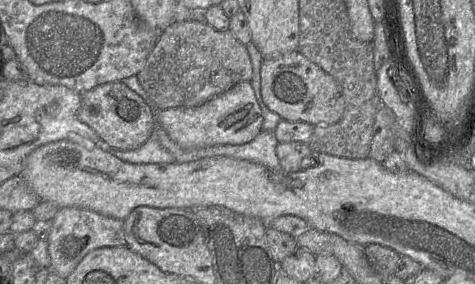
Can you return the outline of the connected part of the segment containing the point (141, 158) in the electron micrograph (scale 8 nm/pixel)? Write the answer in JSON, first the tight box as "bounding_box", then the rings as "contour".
{"bounding_box":[99,119,174,164],"contour":[[[155,119],[155,129],[150,138],[139,148],[131,151],[122,151],[111,148],[108,144],[99,140],[99,148],[109,152],[118,159],[131,164],[167,164],[174,163],[174,156],[159,142],[156,128],[158,123]]]}

